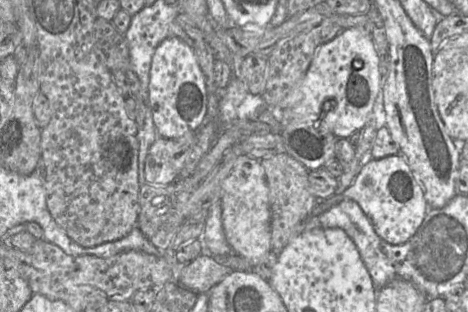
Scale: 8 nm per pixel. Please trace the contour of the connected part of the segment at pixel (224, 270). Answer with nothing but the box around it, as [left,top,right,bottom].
[178,254,231,294]

